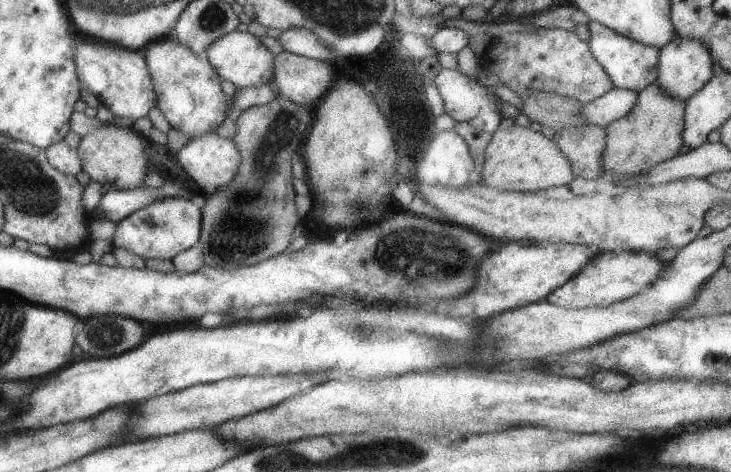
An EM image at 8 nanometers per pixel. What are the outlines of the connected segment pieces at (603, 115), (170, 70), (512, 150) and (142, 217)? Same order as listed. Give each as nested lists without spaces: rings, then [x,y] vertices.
[[[612,87],[595,100],[583,103],[581,116],[585,118],[586,122],[589,122],[589,125],[605,129],[613,120],[625,116],[636,102],[637,92]]]
[[[171,34],[163,40],[149,42],[143,54],[153,82],[156,107],[170,127],[187,136],[187,141],[214,133],[216,127],[226,120],[228,98],[223,94],[219,75],[209,61],[204,57],[193,56],[193,52],[172,39]]]
[[[513,124],[508,129],[495,130],[485,148],[485,160],[479,170],[480,182],[500,191],[533,192],[567,184],[574,176],[569,160],[559,152],[557,145],[549,138],[548,132],[533,131],[529,127]]]
[[[161,198],[115,223],[111,244],[143,259],[172,260],[173,256],[198,242],[201,228],[200,206],[187,198]]]

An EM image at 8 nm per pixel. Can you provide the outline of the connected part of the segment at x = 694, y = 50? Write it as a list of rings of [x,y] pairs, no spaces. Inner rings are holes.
[[[675,35],[673,40],[670,40],[658,50],[658,66],[657,66],[657,88],[661,88],[661,92],[665,96],[677,98],[685,102],[687,98],[697,94],[703,84],[707,84],[713,76],[713,59],[710,52],[703,48],[701,42],[697,40],[689,40],[689,38]]]

